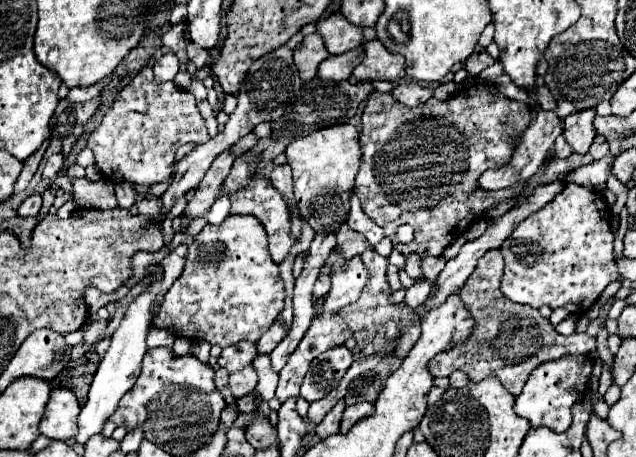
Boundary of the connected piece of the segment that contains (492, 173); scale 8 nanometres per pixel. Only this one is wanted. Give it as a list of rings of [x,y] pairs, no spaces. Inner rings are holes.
[[[536,109],[536,119],[532,125],[528,125],[528,129],[522,133],[522,139],[520,139],[520,145],[518,149],[514,151],[512,159],[508,165],[500,167],[500,169],[488,169],[480,175],[478,179],[478,187],[484,189],[484,191],[498,191],[498,189],[506,189],[506,187],[512,187],[514,183],[518,181],[526,181],[530,179],[538,169],[540,165],[544,163],[546,155],[548,155],[548,149],[554,145],[556,137],[562,133],[562,127],[558,123],[558,115],[554,111],[544,111],[544,109]]]

